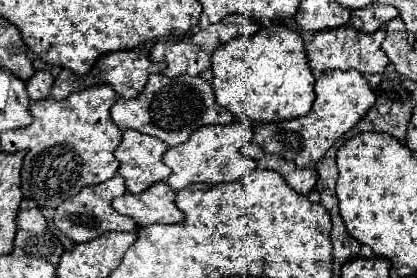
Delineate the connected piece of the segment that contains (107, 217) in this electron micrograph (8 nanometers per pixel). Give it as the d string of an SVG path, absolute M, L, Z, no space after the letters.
M115 176L115 178L101 182L101 184L95 184L95 186L85 186L77 196L63 202L55 210L53 222L67 238L71 238L77 244L79 242L91 242L91 240L103 236L105 232L111 232L111 230L127 230L127 232L135 230L135 222L129 216L123 216L111 208L111 200L115 196L125 194L125 192L127 192L127 188L125 188L125 182L121 176Z

